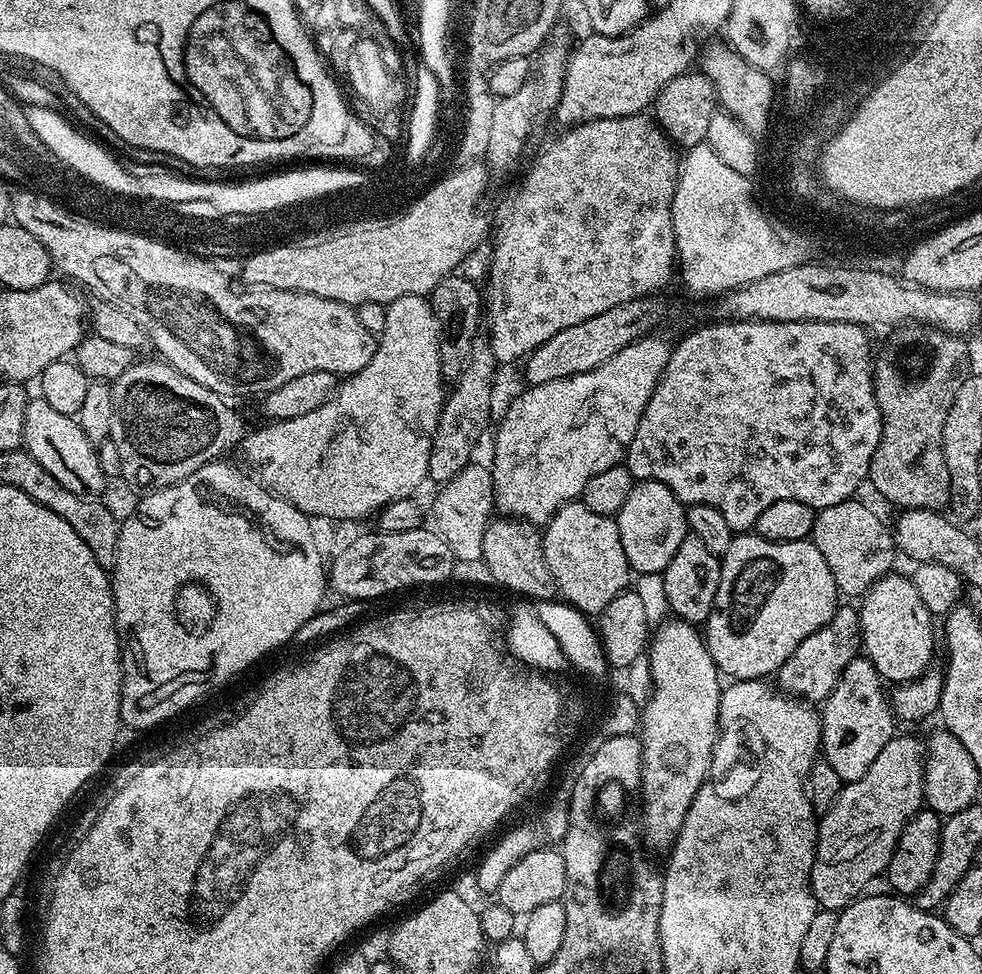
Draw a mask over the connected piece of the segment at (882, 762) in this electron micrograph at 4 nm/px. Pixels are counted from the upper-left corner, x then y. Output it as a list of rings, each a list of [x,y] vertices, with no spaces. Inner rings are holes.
[[[897,734],[886,746],[882,746],[878,758],[874,758],[870,770],[862,778],[849,780],[843,785],[828,811],[819,817],[816,830],[816,857],[812,867],[812,893],[821,909],[839,913],[865,891],[864,888],[876,875],[887,869],[896,849],[898,838],[910,822],[910,818],[925,807],[924,803],[924,761],[925,745],[912,736]]]

